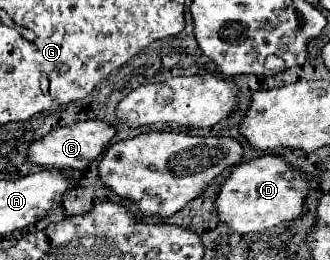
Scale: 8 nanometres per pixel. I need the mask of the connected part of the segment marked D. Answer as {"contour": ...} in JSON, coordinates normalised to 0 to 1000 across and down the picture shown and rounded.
{"contour":[[[800,596],[758,612],[733,635],[715,635],[679,712],[667,719],[648,804],[667,858],[691,865],[703,888],[721,896],[770,896],[770,888],[806,888],[855,850],[879,850],[909,835],[921,758],[933,750],[939,704],[927,673],[891,658],[879,635],[867,635],[836,596]]]}

